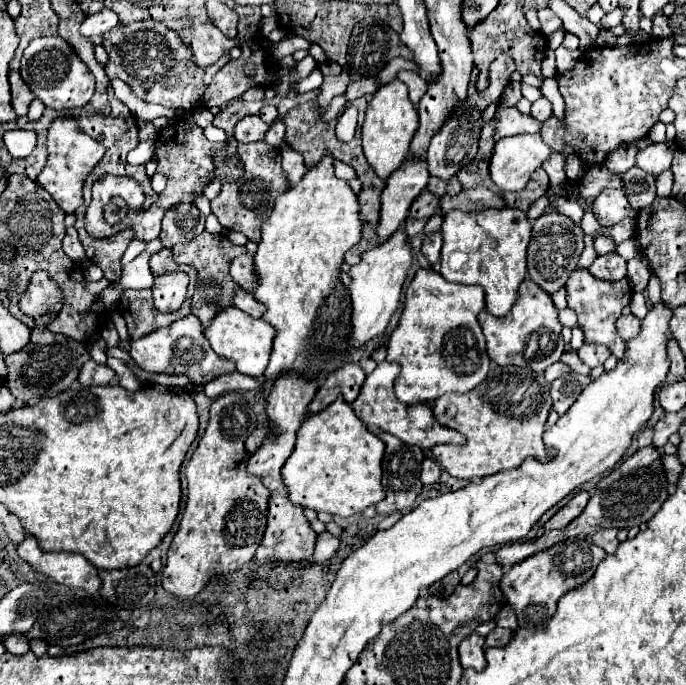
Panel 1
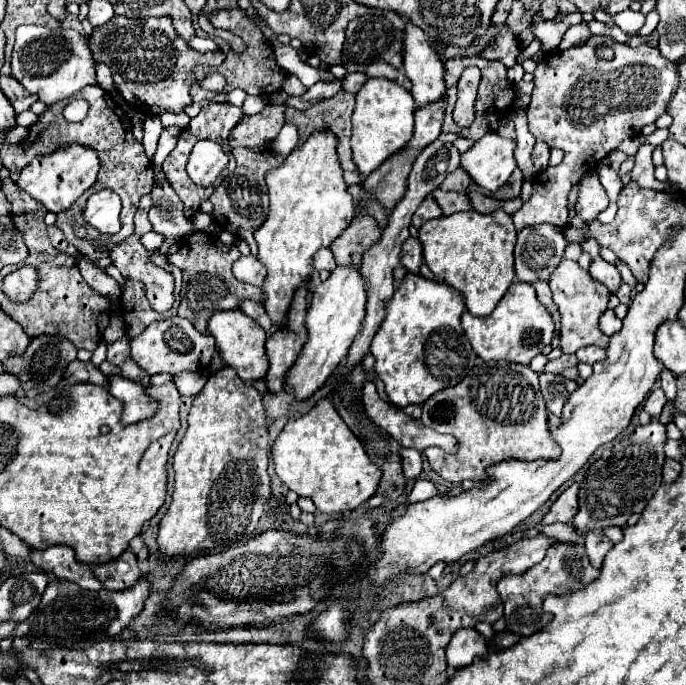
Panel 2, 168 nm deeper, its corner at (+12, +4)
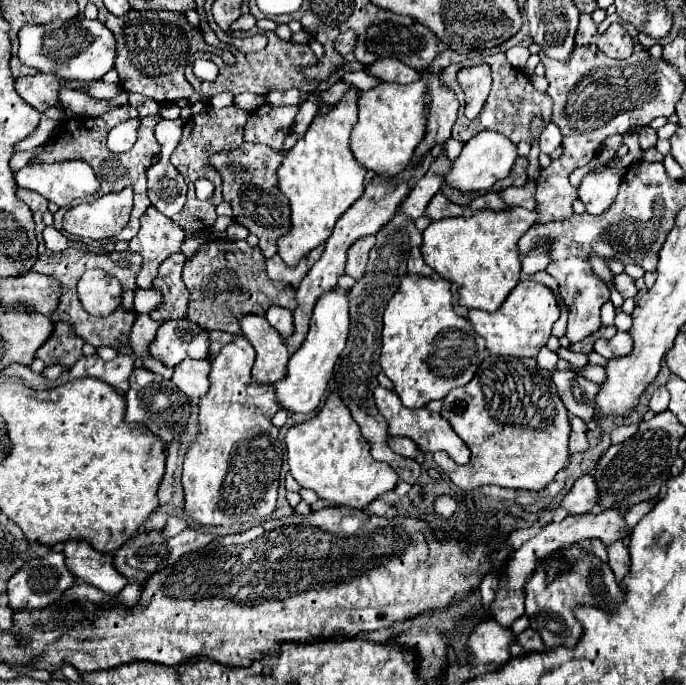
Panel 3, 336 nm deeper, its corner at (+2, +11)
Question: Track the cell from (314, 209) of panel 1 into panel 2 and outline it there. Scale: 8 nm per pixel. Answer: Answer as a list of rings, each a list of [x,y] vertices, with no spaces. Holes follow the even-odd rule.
[[[314,131],[308,141],[298,145],[280,167],[268,171],[266,185],[270,195],[268,219],[256,229],[258,259],[268,269],[268,277],[262,285],[266,293],[264,309],[274,321],[282,325],[290,301],[296,289],[312,275],[312,257],[318,249],[330,247],[330,243],[352,223],[356,215],[354,199],[348,193],[348,183],[342,177],[342,165],[338,161],[338,137],[330,131]]]

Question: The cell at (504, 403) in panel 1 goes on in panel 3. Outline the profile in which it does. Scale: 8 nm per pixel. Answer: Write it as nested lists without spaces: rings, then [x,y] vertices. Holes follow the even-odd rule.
[[[488,356],[480,366],[474,378],[460,388],[452,388],[442,398],[440,416],[450,422],[454,432],[468,444],[472,458],[468,464],[456,464],[446,452],[436,452],[434,462],[450,476],[450,480],[462,490],[474,490],[484,484],[496,484],[502,488],[524,488],[540,492],[550,484],[558,470],[568,464],[568,434],[570,422],[568,412],[562,400],[556,394],[550,372],[538,368],[534,358],[506,358],[506,356]]]

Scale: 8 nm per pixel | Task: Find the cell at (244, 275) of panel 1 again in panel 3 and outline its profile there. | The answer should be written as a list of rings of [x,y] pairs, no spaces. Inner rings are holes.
[[[276,254],[266,260],[266,272],[268,272],[268,278],[276,282],[286,282],[286,284],[300,282],[308,272],[308,260],[302,260],[302,264],[298,264],[296,268],[288,268],[284,260]]]

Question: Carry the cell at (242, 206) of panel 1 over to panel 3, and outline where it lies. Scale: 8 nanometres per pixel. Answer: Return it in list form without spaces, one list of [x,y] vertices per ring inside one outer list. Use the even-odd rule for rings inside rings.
[[[244,142],[232,152],[216,152],[210,156],[210,162],[220,170],[224,182],[224,200],[232,206],[234,220],[246,226],[252,234],[260,238],[260,250],[264,258],[276,254],[276,240],[290,230],[290,206],[286,196],[278,190],[276,168],[280,166],[284,154],[268,148],[266,144]]]

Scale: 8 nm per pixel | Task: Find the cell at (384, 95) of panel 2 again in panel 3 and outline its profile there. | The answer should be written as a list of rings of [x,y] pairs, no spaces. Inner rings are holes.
[[[418,80],[418,82],[412,82],[412,84],[396,84],[396,82],[380,82],[378,86],[366,90],[360,94],[358,98],[358,124],[352,132],[352,152],[356,156],[356,160],[360,164],[364,164],[368,170],[374,170],[376,174],[386,174],[386,176],[396,176],[400,174],[410,162],[412,162],[412,156],[414,156],[414,150],[418,146],[418,142],[422,140],[424,136],[424,80]]]

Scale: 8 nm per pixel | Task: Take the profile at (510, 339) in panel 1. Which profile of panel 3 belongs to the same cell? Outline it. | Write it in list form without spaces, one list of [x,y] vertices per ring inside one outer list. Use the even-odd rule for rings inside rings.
[[[528,278],[520,280],[518,286],[508,294],[504,304],[496,312],[482,312],[470,310],[468,320],[472,322],[474,330],[486,340],[486,348],[498,356],[530,356],[536,358],[538,350],[548,342],[552,324],[560,316],[560,306],[556,296],[544,284],[532,282]]]

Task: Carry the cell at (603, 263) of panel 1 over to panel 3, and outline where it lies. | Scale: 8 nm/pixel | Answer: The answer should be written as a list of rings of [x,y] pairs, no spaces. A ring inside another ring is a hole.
[[[624,272],[614,276],[614,286],[616,286],[616,290],[618,290],[624,298],[632,298],[632,296],[638,294],[638,290],[636,290],[636,286],[634,286],[634,280],[632,280],[628,274],[624,274]]]

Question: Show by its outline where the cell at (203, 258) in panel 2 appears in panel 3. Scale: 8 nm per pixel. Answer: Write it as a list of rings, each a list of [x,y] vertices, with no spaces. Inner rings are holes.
[[[246,240],[204,242],[200,250],[186,260],[182,278],[186,282],[186,288],[190,290],[188,318],[198,322],[206,330],[224,330],[230,334],[240,334],[238,320],[242,314],[264,316],[266,308],[270,308],[272,304],[284,306],[288,310],[296,308],[292,288],[288,284],[268,280],[260,248],[252,248]]]

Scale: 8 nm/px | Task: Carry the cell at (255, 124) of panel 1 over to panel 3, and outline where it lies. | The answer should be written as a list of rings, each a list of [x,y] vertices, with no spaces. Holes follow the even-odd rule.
[[[272,106],[270,110],[252,112],[244,128],[244,140],[268,144],[274,150],[282,150],[282,142],[290,134],[296,112],[298,106]]]

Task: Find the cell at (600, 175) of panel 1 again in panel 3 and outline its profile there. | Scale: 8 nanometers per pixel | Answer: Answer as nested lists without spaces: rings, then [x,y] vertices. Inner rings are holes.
[[[646,126],[646,128],[640,129],[638,134],[639,134],[639,144],[642,150],[646,150],[656,145],[657,143],[656,130]]]

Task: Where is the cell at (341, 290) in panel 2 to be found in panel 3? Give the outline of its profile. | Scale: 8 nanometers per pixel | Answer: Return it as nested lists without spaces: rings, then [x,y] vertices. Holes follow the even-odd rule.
[[[332,288],[318,298],[312,320],[310,320],[310,332],[308,332],[302,348],[298,348],[290,356],[286,376],[274,384],[276,400],[282,408],[286,408],[290,412],[302,412],[302,414],[308,414],[318,408],[318,404],[328,388],[328,382],[334,374],[334,366],[346,346],[346,338],[350,332],[348,308],[350,308],[350,296],[346,290]]]

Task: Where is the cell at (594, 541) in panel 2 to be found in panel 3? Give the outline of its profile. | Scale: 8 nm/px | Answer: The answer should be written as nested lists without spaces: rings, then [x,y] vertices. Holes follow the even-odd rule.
[[[618,540],[618,542],[610,544],[606,550],[608,550],[608,564],[610,564],[610,568],[612,568],[614,576],[616,576],[616,580],[620,582],[622,576],[624,576],[624,574],[628,572],[628,568],[630,568],[628,548],[624,546],[622,540]]]

